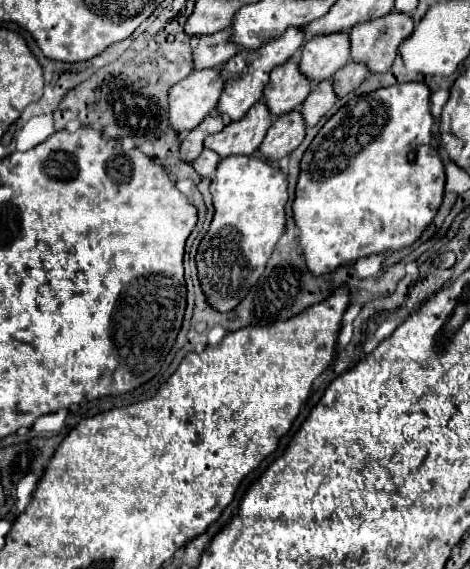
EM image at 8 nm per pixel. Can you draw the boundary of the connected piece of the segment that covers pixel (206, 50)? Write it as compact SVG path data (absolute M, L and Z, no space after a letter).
M221 30L211 36L199 36L199 44L193 48L193 68L219 68L231 56L237 54L237 46L229 40L229 30Z

